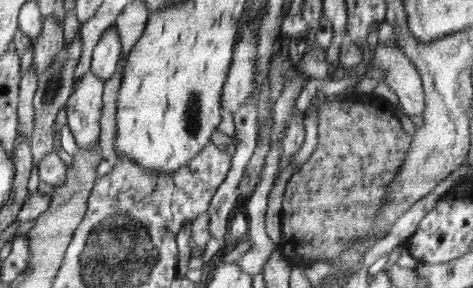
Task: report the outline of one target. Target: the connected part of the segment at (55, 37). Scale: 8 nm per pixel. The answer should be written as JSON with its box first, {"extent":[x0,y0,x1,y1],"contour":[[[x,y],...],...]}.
{"extent":[33,16,63,79],"contour":[[[42,16],[42,29],[39,38],[33,41],[34,44],[34,62],[37,79],[45,69],[51,65],[53,57],[61,50],[63,46],[63,26],[57,22],[53,16]]]}

